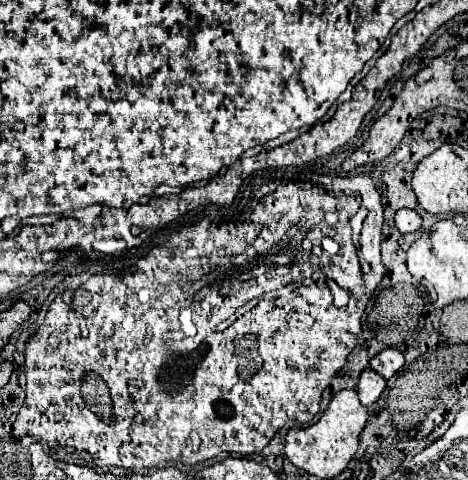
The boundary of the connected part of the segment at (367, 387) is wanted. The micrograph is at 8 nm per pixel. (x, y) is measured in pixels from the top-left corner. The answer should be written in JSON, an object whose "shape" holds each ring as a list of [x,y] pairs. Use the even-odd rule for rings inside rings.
{"shape":[[[371,369],[361,371],[359,383],[357,383],[357,397],[363,405],[371,405],[379,399],[379,395],[385,389],[385,379],[379,373],[373,373]]]}

